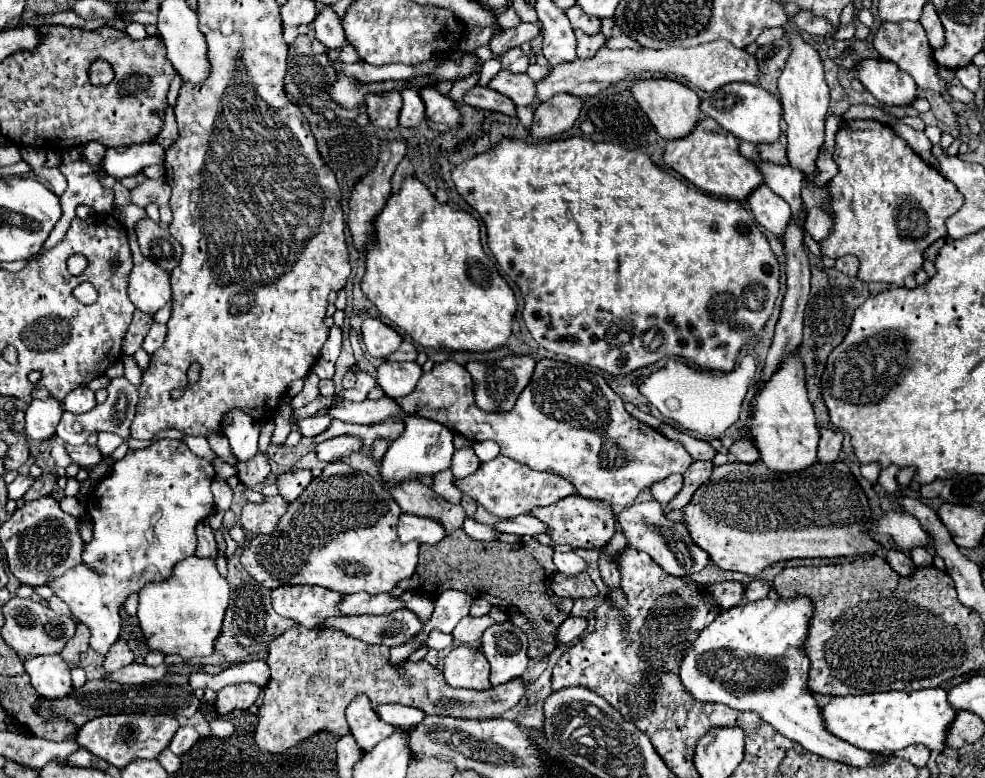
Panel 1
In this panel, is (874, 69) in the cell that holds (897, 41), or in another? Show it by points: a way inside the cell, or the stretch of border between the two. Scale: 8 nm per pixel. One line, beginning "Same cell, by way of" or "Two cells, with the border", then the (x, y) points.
Two cells, with the border (881, 59), (893, 62), (898, 68), (912, 76), (915, 80), (916, 90), (921, 93)

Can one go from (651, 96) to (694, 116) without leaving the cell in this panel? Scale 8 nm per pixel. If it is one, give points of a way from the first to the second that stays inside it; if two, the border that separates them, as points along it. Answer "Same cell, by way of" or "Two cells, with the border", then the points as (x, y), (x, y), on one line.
Same cell, by way of (670, 110)

